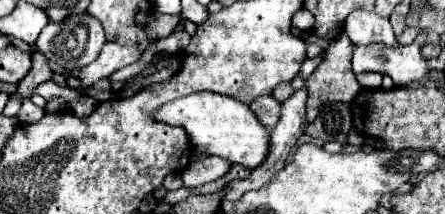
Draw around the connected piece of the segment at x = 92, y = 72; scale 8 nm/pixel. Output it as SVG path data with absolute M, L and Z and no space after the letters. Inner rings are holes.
M108 41L98 59L90 65L86 65L80 73L80 83L84 87L94 85L102 77L110 77L114 71L136 63L142 57L142 51L138 47L124 47L124 45L114 45L114 41Z

